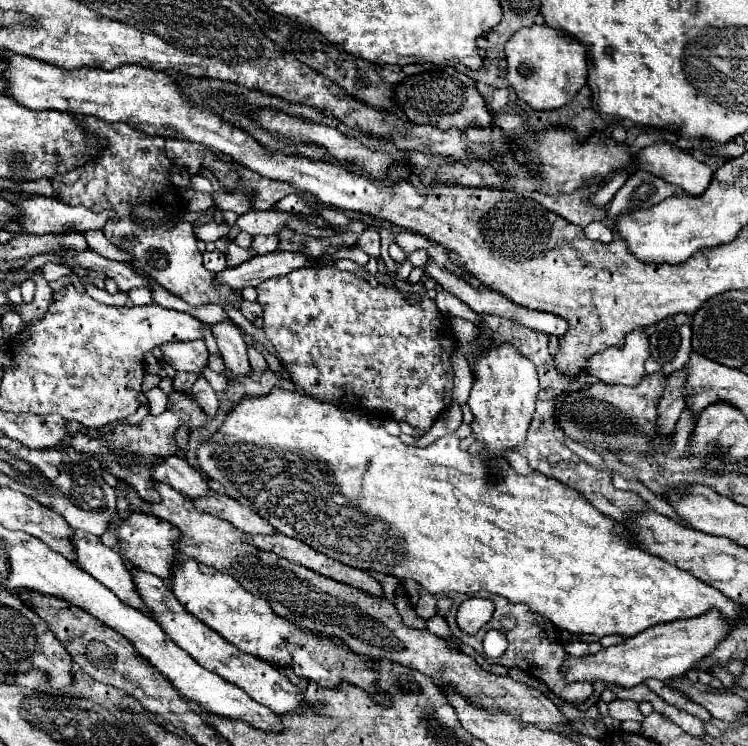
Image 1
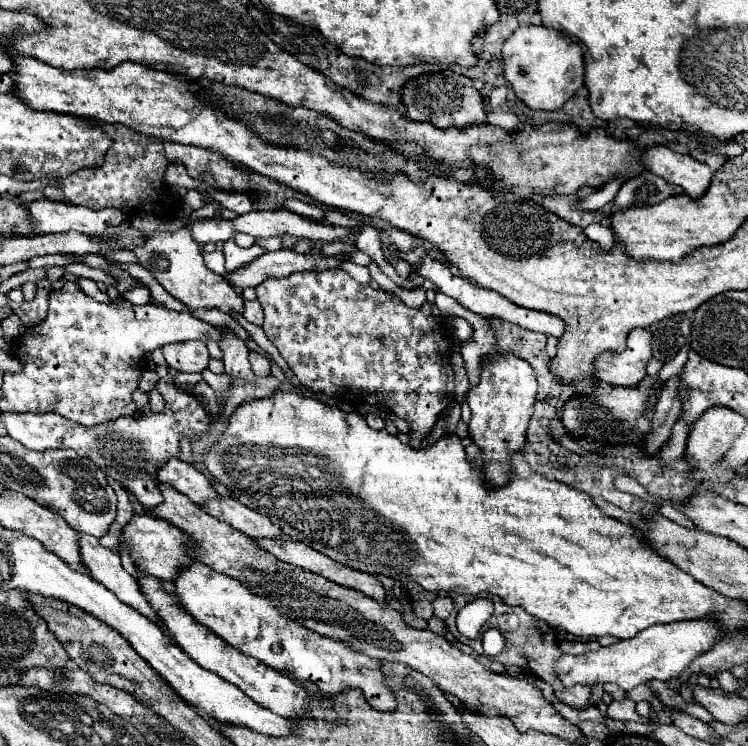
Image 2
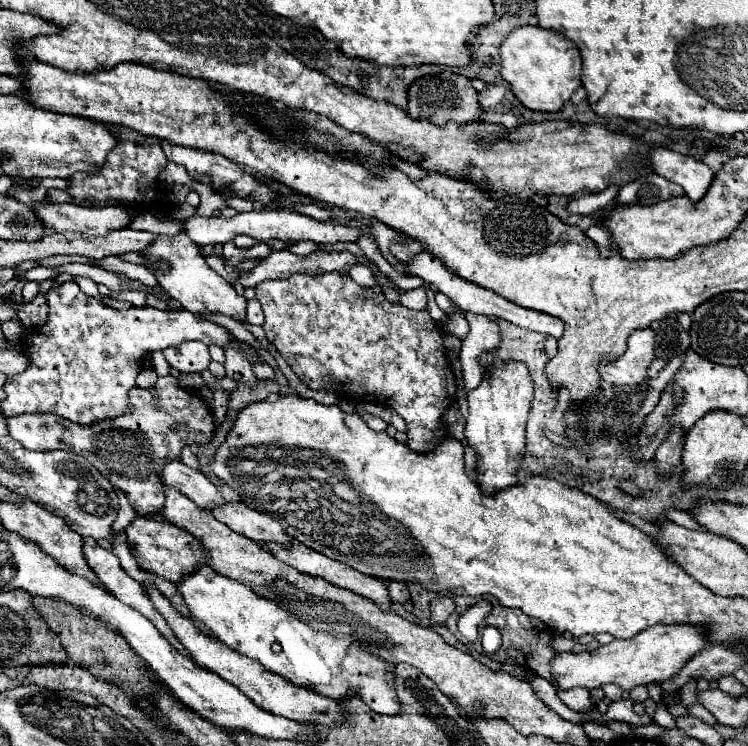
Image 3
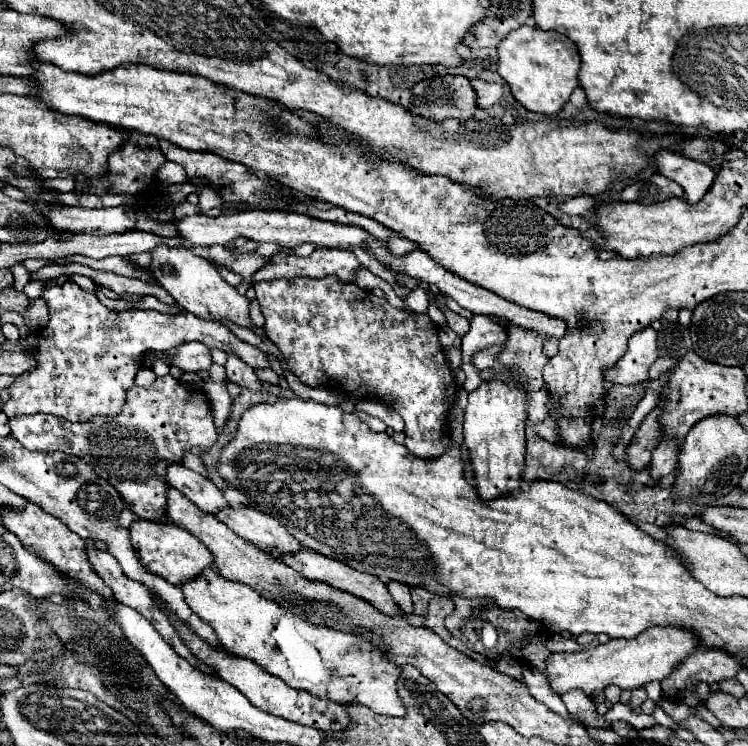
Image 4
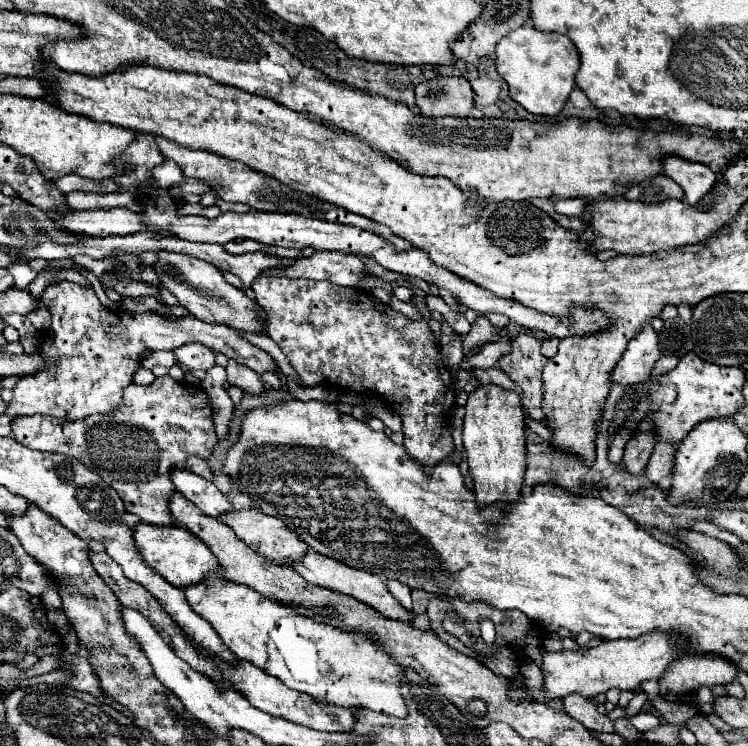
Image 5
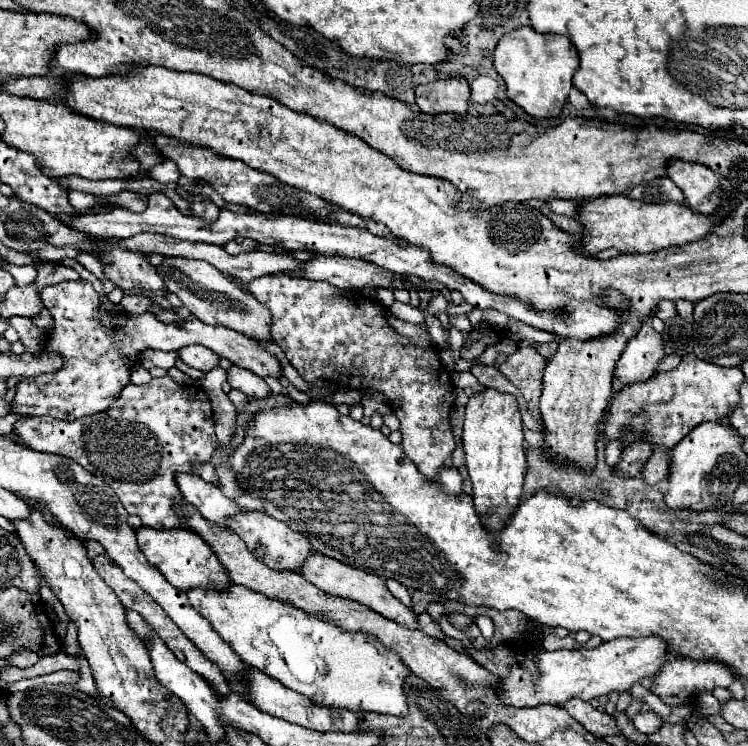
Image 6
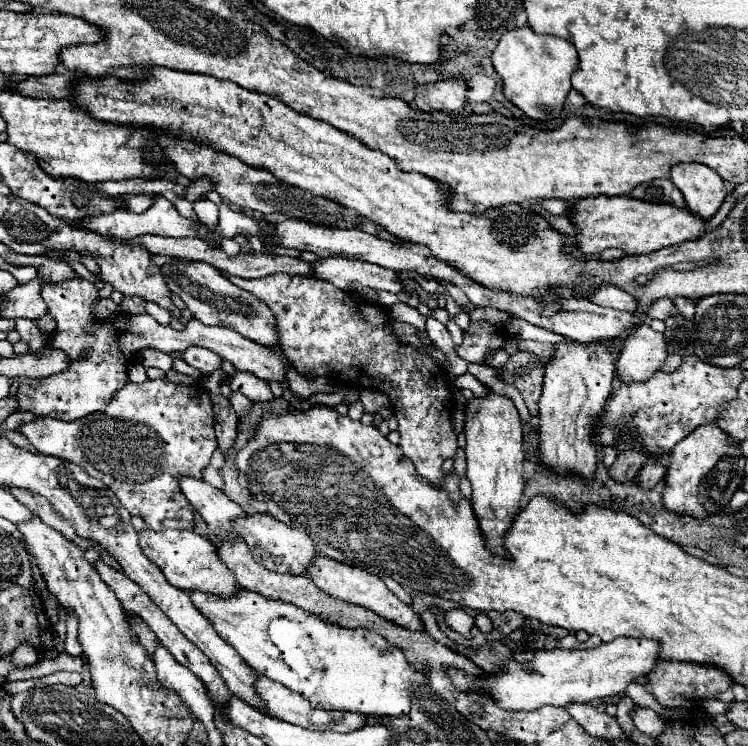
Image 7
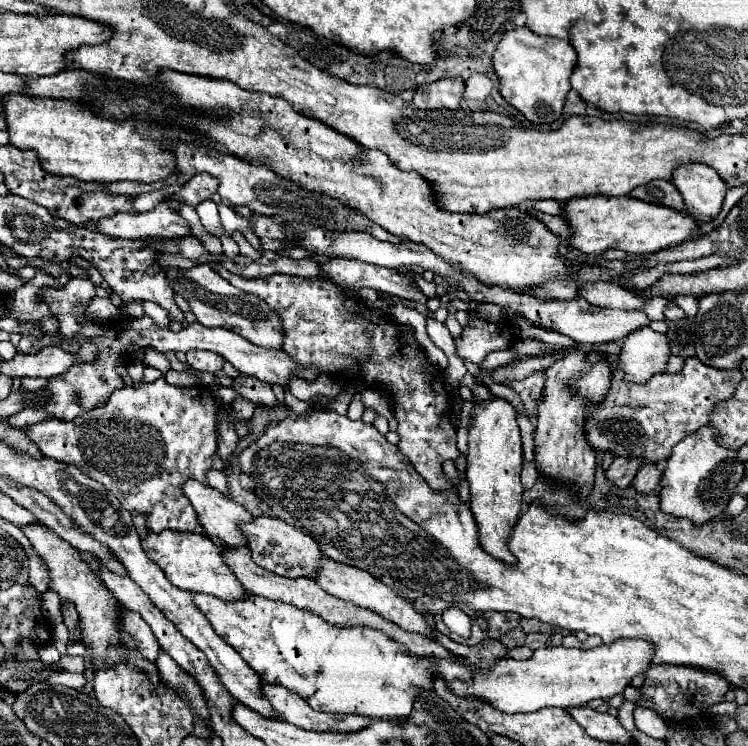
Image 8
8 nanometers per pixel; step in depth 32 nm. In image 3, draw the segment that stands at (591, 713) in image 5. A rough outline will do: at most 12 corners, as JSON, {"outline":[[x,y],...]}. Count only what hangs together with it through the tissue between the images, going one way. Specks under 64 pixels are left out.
{"outline":[[572,688],[558,692],[560,700],[574,712],[590,712],[588,690]]}

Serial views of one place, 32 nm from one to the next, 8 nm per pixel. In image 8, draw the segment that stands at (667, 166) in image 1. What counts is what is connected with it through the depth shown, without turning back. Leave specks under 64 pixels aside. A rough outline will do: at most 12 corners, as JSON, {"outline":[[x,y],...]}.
{"outline":[[682,164],[674,170],[686,212],[712,222],[726,196],[714,168]]}

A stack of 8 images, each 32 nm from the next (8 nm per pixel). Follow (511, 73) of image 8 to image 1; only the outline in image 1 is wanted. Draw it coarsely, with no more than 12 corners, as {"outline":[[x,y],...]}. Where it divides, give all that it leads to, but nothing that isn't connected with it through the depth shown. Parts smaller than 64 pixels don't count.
{"outline":[[546,24],[504,46],[506,80],[534,110],[586,84],[586,46]]}

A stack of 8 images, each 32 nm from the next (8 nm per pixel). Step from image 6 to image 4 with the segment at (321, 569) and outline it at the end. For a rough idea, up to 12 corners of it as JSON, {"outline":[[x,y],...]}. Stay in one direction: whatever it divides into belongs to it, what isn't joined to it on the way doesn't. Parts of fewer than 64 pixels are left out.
{"outline":[[310,548],[284,564],[312,582],[402,616],[378,576],[348,568]]}

